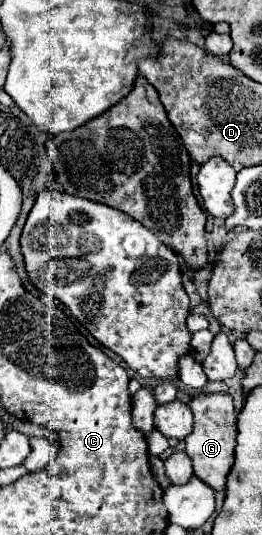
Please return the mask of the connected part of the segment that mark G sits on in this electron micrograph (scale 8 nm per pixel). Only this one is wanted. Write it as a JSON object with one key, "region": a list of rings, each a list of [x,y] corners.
{"region":[[[227,392],[207,394],[207,396],[193,398],[189,406],[195,416],[195,426],[193,426],[193,432],[185,438],[185,452],[193,460],[195,476],[217,492],[225,490],[227,474],[231,472],[231,466],[233,466],[233,450],[235,450],[235,434],[237,434],[233,398]]]}

